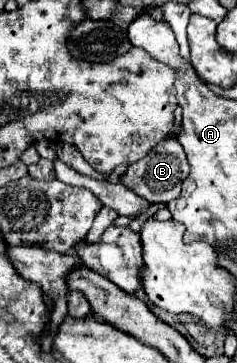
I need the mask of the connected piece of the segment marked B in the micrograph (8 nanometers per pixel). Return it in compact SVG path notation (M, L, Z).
M166 140L160 142L148 156L138 160L136 164L128 166L128 170L120 176L120 184L136 192L140 198L148 202L170 202L180 196L180 186L184 182L184 176L188 176L188 160L178 140Z

